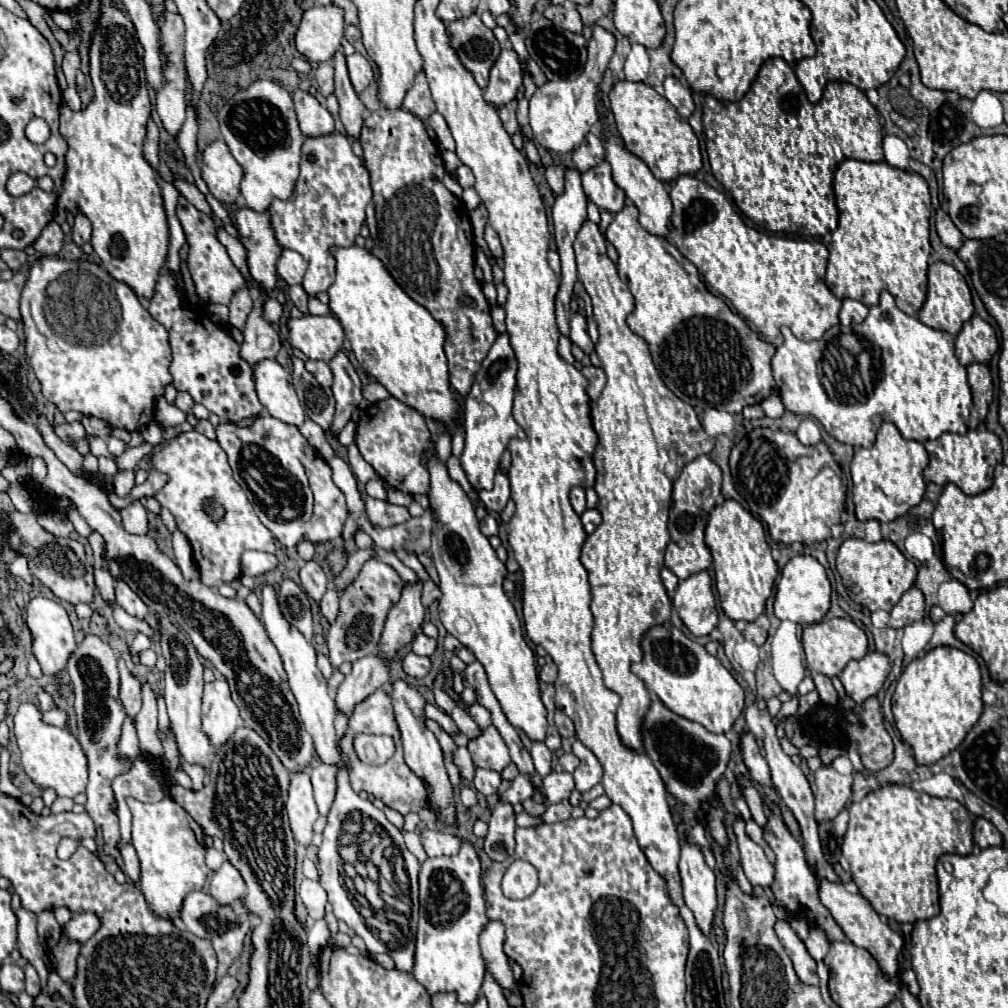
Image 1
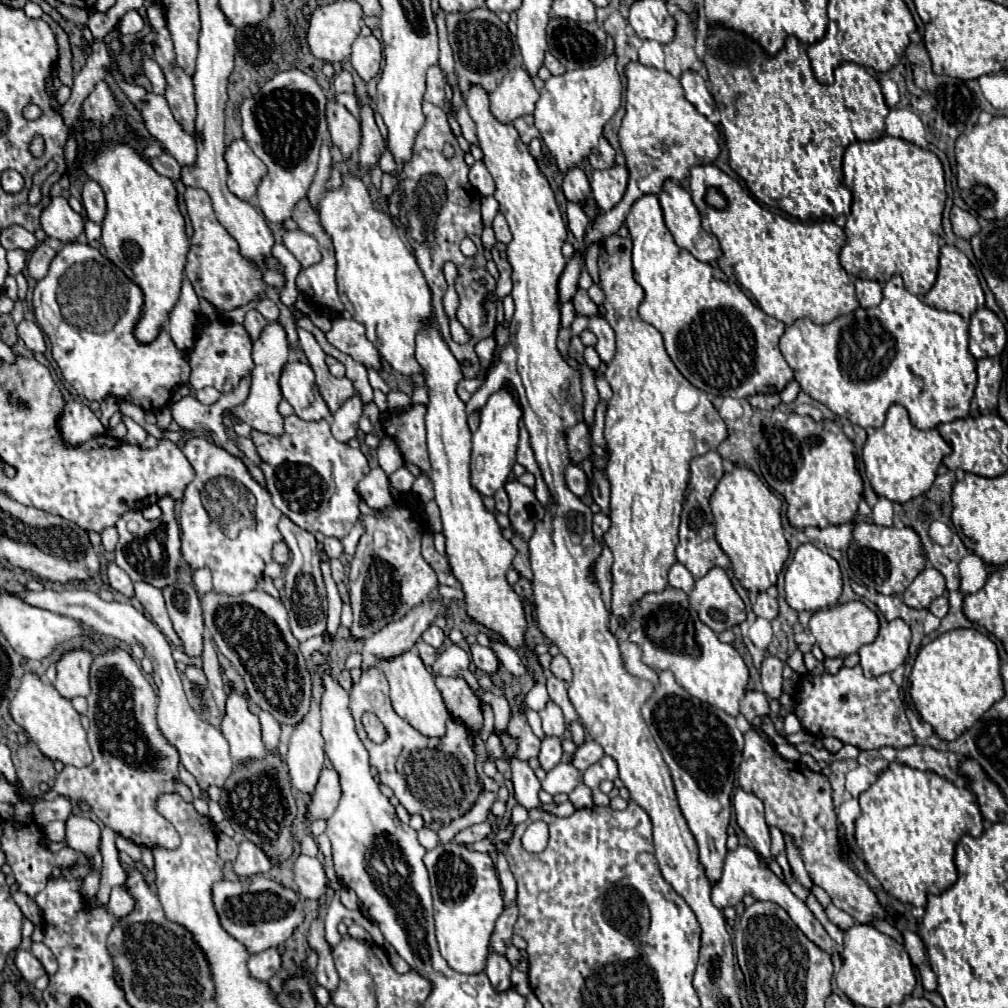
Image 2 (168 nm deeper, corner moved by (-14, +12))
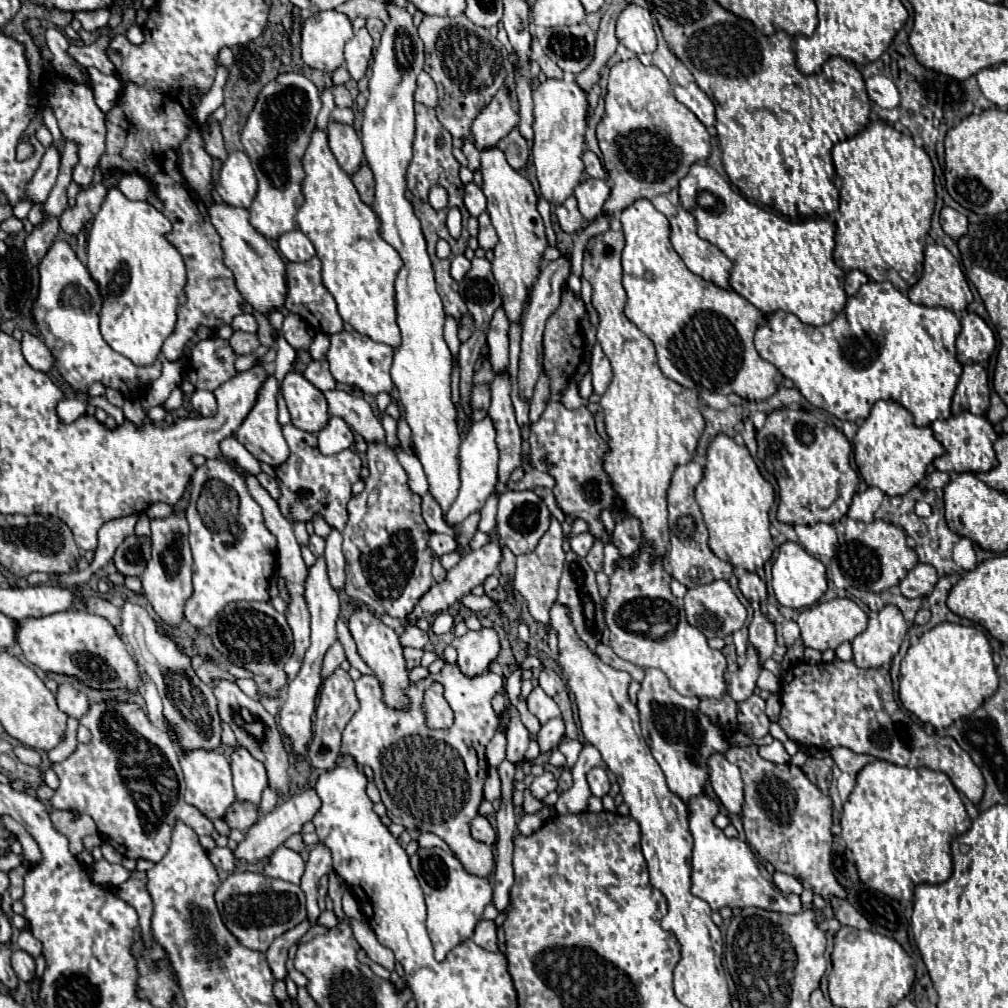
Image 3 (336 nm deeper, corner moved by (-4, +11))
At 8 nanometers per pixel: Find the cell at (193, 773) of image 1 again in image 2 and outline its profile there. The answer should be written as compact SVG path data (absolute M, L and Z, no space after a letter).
M44 589L40 593L26 591L22 595L22 599L34 607L42 607L42 609L78 619L102 635L110 635L128 645L132 645L132 643L140 645L144 649L144 655L154 663L154 681L158 685L158 715L156 717L158 717L158 727L160 727L162 735L178 749L180 763L196 777L196 781L202 789L206 789L208 785L224 787L224 781L232 775L232 769L234 769L234 763L228 753L228 743L216 727L206 723L190 707L184 687L182 687L182 679L180 679L174 659L172 659L172 647L166 641L166 637L162 635L162 631L150 619L146 619L146 615L136 611L130 603L118 603L118 601L106 603L94 591L86 591L86 589L82 589L82 591L80 589L76 589L76 591Z

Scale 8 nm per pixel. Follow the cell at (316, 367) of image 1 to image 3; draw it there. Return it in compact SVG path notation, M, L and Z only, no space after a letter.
M312 360L312 362L308 364L308 368L304 370L304 378L306 378L308 382L312 382L316 388L320 388L322 392L336 388L336 380L332 378L332 374L330 374L330 370L328 370L328 362L326 362L326 360L324 360L324 362Z

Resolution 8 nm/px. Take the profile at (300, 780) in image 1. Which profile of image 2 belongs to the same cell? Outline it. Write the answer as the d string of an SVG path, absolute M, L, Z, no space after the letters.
M314 675L312 681L314 683L312 683L310 713L294 727L286 755L292 785L304 795L312 795L312 789L316 789L316 781L326 761L324 739L320 735L320 711L318 711L322 681L318 675Z

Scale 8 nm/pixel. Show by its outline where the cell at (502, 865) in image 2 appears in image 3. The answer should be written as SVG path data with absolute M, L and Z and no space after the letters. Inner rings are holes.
M446 662L438 674L428 674L424 680L411 682L407 690L410 707L395 710L386 706L376 676L360 676L356 680L360 708L344 728L340 748L342 754L354 758L356 766L370 766L374 770L374 784L394 824L440 836L462 866L480 878L488 878L494 872L494 850L472 838L470 822L478 816L484 798L482 788L488 776L486 744L498 730L498 718L492 710L492 698L496 694L504 694L500 674L488 670L476 678L468 678L456 664ZM432 682L444 684L444 698L454 712L454 724L446 730L434 730L434 734L426 728L422 710L424 690Z

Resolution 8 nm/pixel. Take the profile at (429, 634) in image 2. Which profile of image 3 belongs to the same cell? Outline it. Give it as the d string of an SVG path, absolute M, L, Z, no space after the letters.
M408 626L402 634L400 634L400 644L402 646L410 646L410 648L424 648L424 644L428 642L428 634L422 632L416 626Z

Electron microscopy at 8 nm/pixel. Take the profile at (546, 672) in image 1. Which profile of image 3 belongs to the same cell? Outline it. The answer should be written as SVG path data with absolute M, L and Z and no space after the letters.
M544 668L542 672L540 672L540 688L548 694L548 696L554 696L554 694L558 694L560 690L564 690L564 680L562 680L562 676L560 674L556 674L554 670L550 670L550 668Z

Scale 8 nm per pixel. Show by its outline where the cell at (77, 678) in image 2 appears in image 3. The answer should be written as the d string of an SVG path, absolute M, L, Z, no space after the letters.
M70 684L60 686L60 690L56 692L56 700L58 700L58 708L76 720L80 720L86 714L86 710L90 708L88 698L82 692L74 690Z

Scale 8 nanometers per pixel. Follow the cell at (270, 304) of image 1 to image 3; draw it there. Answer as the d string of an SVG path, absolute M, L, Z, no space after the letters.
M240 314L240 316L236 316L230 326L232 326L232 330L242 330L242 332L250 332L250 334L254 334L258 330L258 324L256 324L256 320L254 320L252 314Z

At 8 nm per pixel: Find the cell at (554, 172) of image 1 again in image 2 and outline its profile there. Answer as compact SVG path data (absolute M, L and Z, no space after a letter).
M580 167L570 169L570 171L564 175L564 185L562 185L562 189L564 189L566 199L568 199L568 201L574 201L574 203L582 203L582 201L588 197L588 193L592 191L592 189L590 189L590 181L588 181L588 177L584 175L584 171L582 171Z

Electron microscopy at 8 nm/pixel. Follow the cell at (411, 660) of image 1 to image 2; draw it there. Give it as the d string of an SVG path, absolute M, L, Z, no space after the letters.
M418 641L418 643L416 643L416 649L418 649L418 655L420 655L420 659L424 661L424 665L430 669L432 663L436 661L436 657L438 657L438 651L436 651L432 645L424 643L424 641Z

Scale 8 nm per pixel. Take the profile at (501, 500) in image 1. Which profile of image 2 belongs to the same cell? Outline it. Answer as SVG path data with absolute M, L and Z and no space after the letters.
M512 477L512 481L506 481L504 489L510 497L508 517L512 529L518 535L522 535L524 541L528 541L530 535L534 533L534 525L544 517L544 507L534 497L534 493L526 485L522 485L516 477Z

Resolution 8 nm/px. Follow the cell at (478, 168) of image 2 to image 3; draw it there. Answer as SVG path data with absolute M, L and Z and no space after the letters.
M474 182L466 184L464 206L466 206L468 214L470 214L470 216L476 216L476 218L486 210L486 196L482 194L482 190L480 190Z

